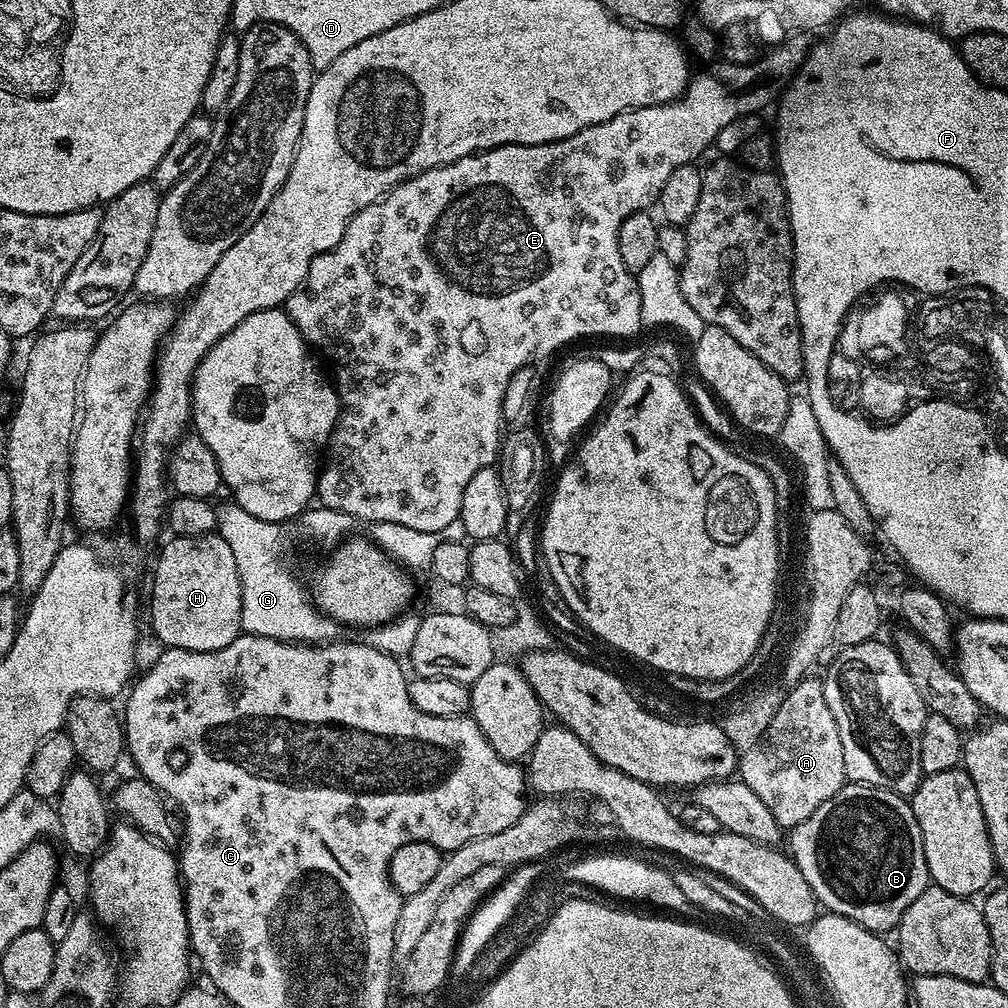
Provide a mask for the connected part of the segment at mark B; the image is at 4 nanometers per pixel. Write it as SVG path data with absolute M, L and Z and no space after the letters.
M845 783L834 798L822 802L806 822L791 829L792 849L790 855L796 861L802 878L824 904L829 913L850 918L866 930L877 934L888 934L899 924L906 906L930 887L928 867L922 850L922 834L914 818L911 803L885 788L872 788L868 784Z

